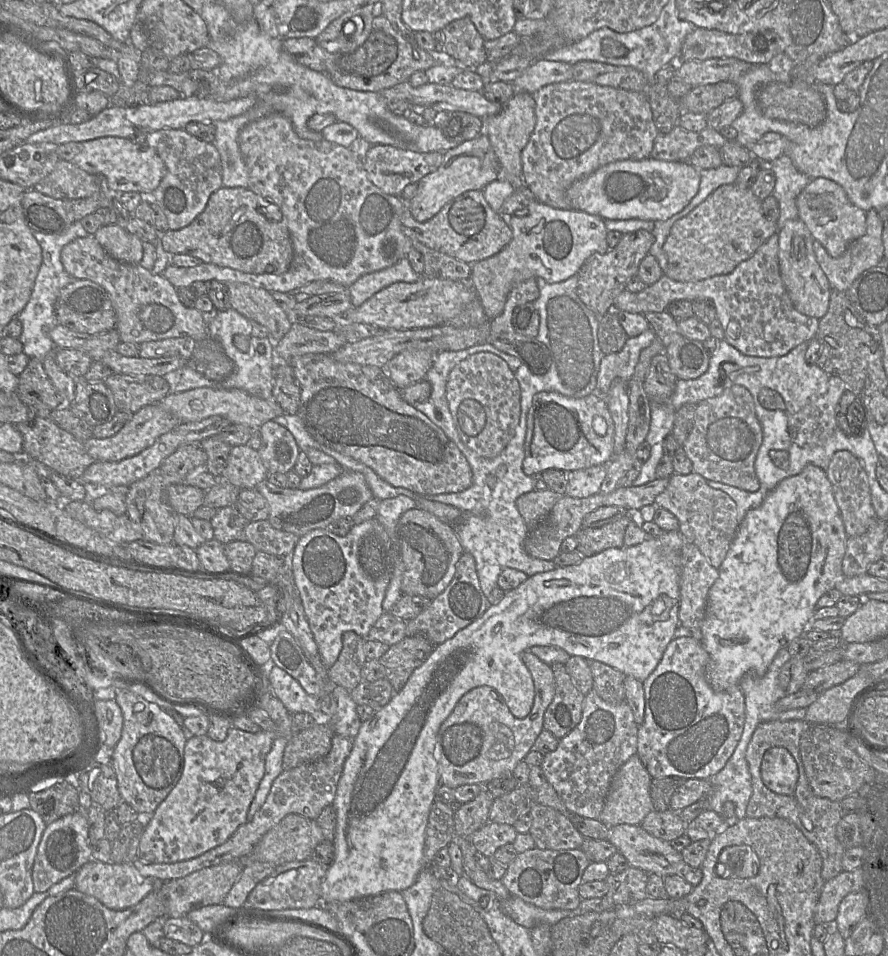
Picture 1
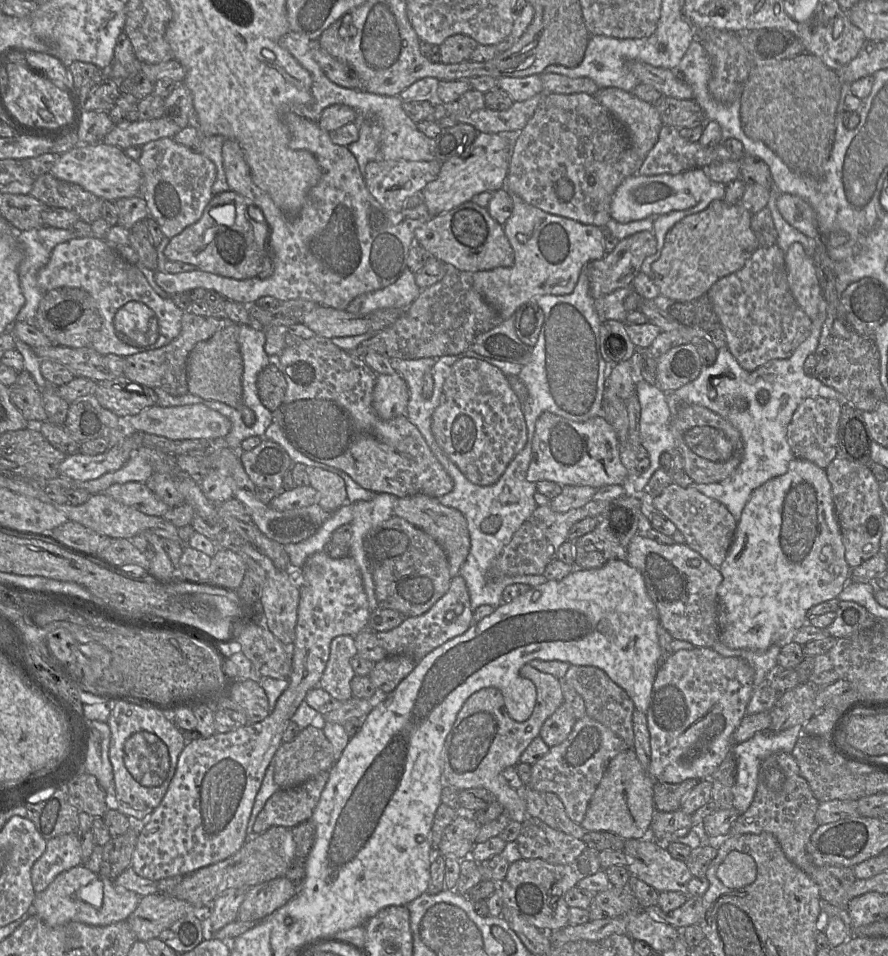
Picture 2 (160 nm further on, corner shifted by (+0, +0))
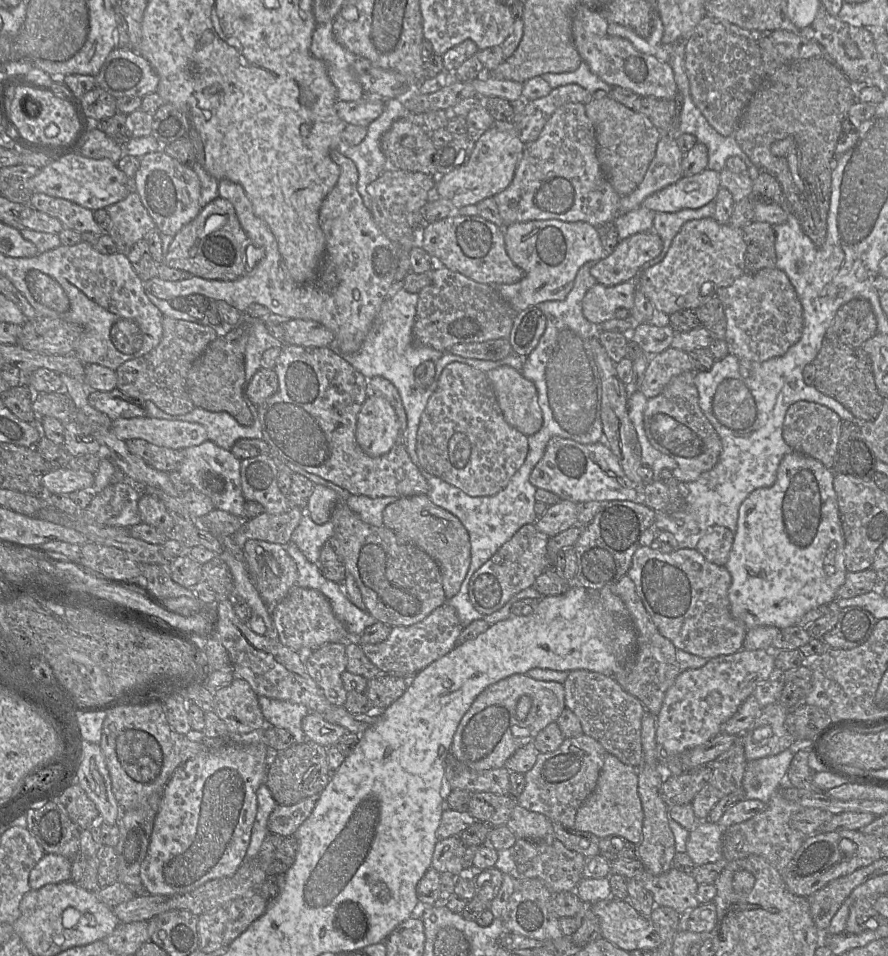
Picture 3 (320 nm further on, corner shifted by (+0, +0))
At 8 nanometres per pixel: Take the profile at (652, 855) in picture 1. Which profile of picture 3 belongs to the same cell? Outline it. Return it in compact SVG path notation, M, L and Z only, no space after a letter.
M675 868L661 875L644 870L634 880L652 893L656 906L670 907L682 915L700 905L697 899L699 884L692 874Z

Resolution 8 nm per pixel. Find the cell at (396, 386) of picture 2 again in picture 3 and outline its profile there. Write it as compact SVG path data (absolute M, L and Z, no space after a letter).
M368 395L357 416L355 437L370 457L387 454L399 441L400 423L384 397Z

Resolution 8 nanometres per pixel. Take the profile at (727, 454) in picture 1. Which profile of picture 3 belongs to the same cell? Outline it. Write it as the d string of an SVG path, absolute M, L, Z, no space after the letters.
M691 370L672 378L659 395L648 399L643 416L650 444L675 460L677 467L672 471L673 477L685 483L695 481L711 470L722 451L716 430L699 406L694 375L695 372Z

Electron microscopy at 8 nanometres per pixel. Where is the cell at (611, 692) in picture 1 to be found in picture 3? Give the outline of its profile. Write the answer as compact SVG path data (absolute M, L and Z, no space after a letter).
M573 670L569 672L563 685L565 691L565 706L578 717L583 734L597 740L607 753L613 754L624 764L638 768L643 762L641 721L646 712L643 704L635 696L626 692L613 676L598 672Z

